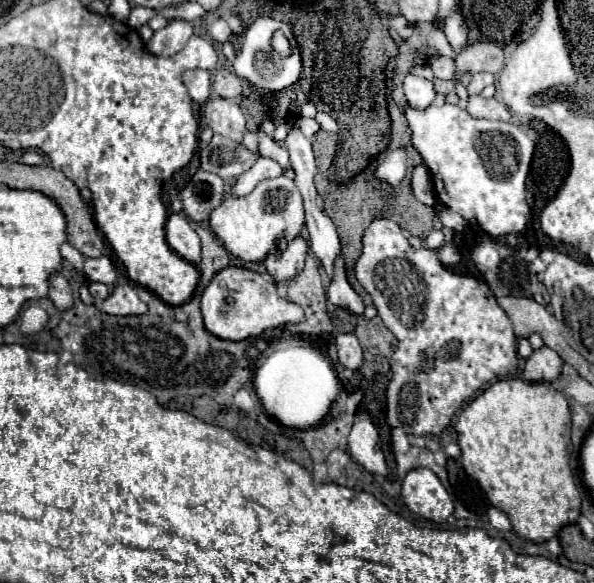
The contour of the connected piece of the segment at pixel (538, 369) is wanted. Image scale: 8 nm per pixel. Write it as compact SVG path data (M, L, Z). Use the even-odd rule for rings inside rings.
M543 346L539 350L533 350L533 354L525 360L523 378L531 382L553 382L561 376L561 366L563 360L559 358L559 354L549 346Z

